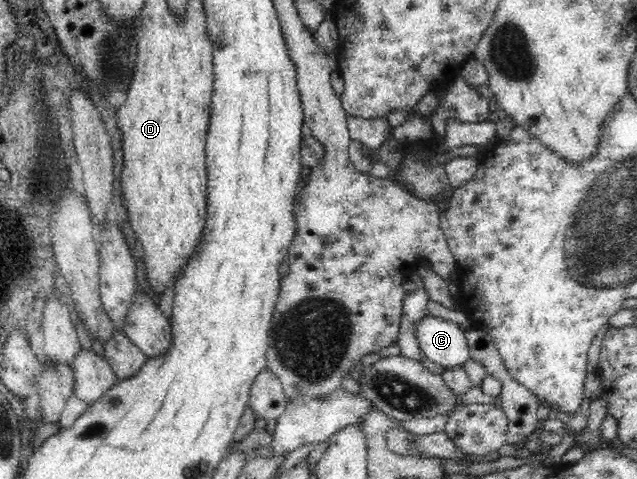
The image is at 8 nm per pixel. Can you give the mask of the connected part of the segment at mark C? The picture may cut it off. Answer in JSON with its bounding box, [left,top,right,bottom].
[415,314,469,368]

